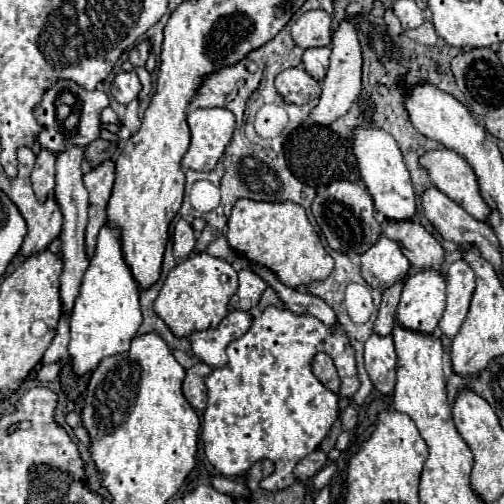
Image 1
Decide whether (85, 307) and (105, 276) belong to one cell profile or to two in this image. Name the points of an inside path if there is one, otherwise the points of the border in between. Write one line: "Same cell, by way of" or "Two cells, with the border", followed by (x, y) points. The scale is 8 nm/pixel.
Same cell, by way of (106, 303)

